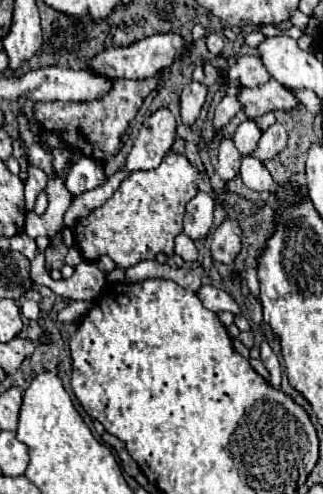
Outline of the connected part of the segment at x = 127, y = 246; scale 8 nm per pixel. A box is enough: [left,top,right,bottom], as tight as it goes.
[74,153,198,269]

